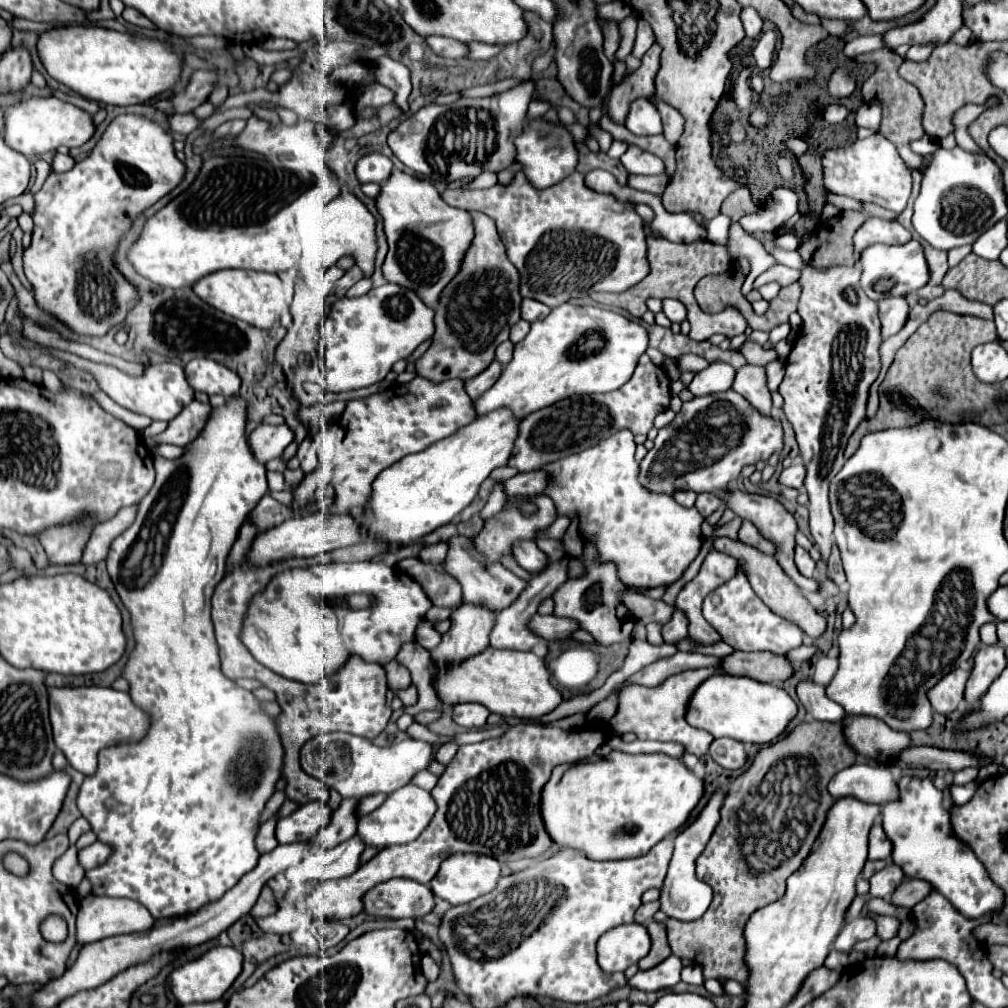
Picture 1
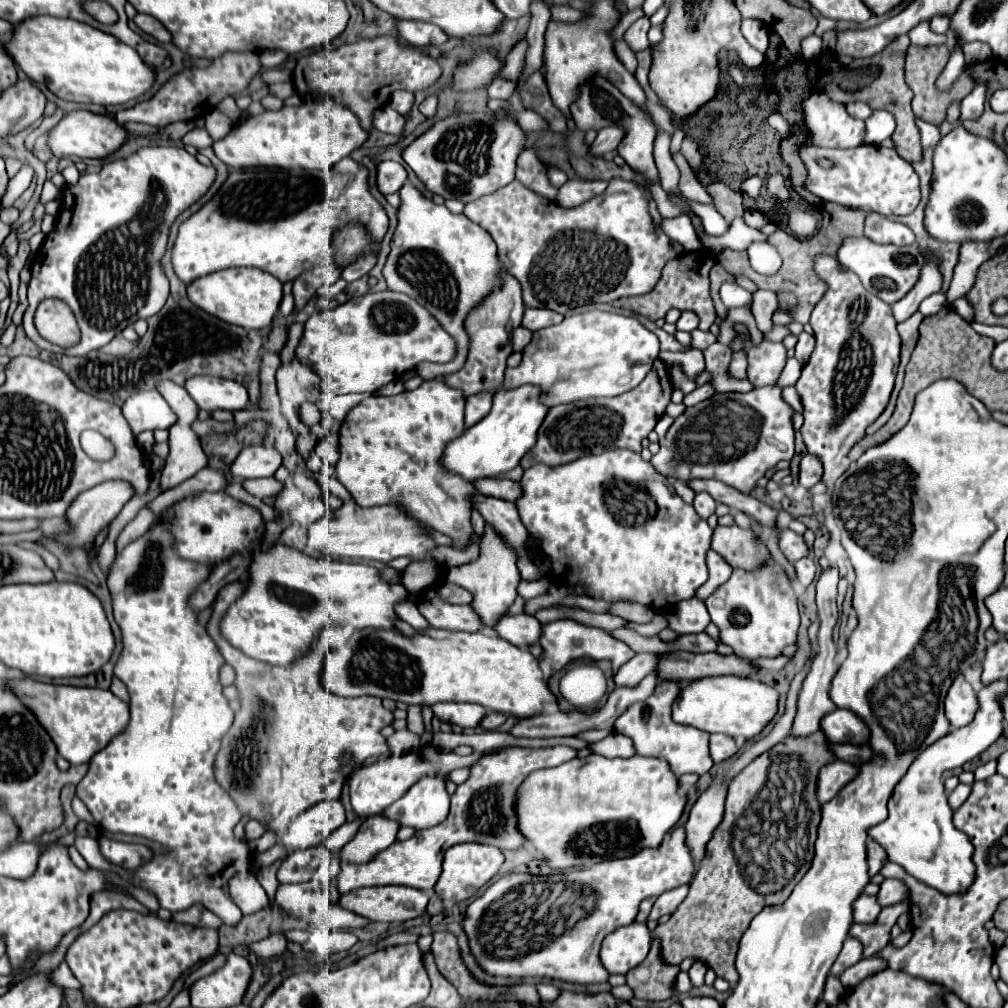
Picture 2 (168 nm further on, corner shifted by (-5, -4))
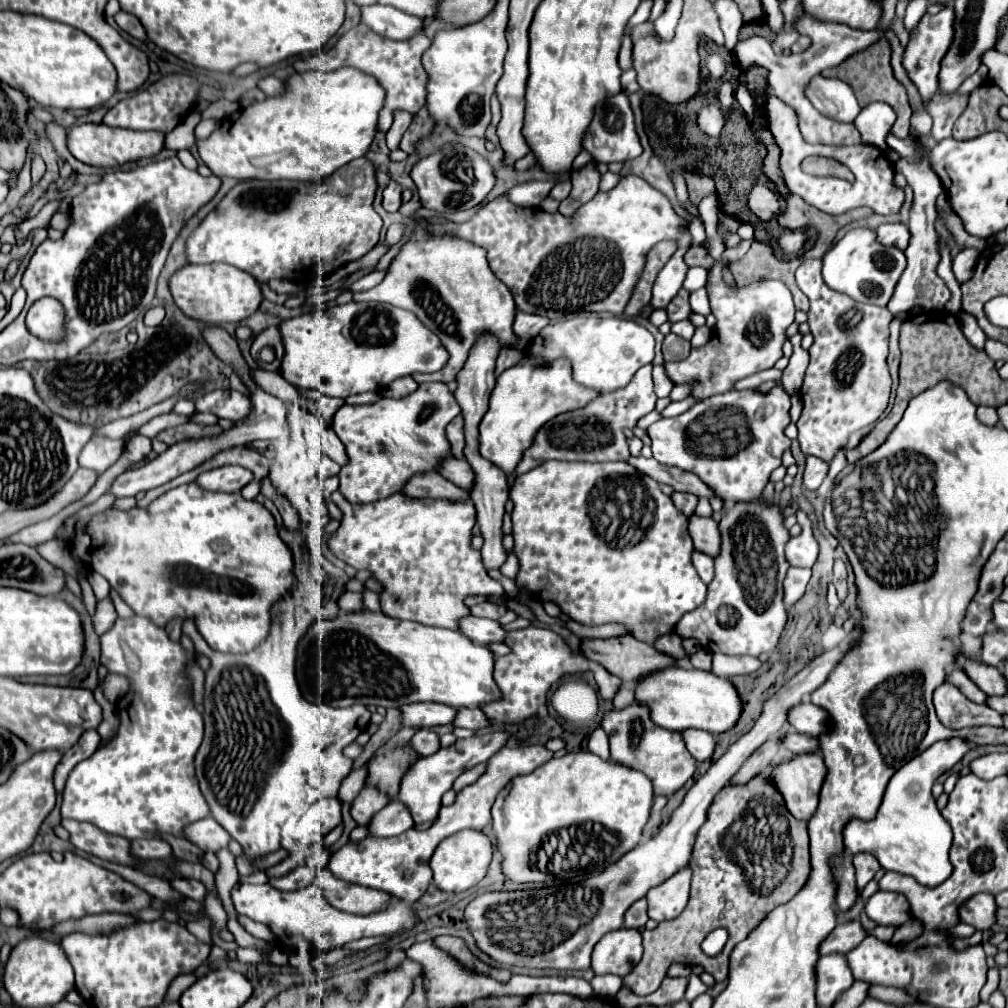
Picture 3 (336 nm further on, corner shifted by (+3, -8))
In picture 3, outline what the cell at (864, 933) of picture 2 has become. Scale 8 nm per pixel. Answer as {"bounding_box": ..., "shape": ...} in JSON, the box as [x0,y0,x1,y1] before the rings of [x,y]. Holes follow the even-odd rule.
{"bounding_box":[818,920,866,956],"shape":[[[858,920],[852,922],[840,922],[828,938],[820,944],[818,952],[820,956],[826,954],[848,954],[852,948],[856,948],[866,938],[866,930]]]}

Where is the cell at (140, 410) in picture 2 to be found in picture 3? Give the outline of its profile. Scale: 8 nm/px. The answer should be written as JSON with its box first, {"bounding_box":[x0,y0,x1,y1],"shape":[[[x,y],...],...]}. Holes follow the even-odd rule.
{"bounding_box":[78,438,124,474],"shape":[[[94,438],[82,448],[78,462],[82,468],[92,468],[102,474],[120,458],[122,450],[124,450],[124,440]]]}

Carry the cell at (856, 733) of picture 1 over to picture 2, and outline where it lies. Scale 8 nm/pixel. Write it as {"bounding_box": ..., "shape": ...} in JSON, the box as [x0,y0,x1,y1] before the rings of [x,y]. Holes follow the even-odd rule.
{"bounding_box":[822,710,868,744],"shape":[[[834,710],[822,720],[822,730],[832,744],[866,744],[868,728],[850,710]]]}

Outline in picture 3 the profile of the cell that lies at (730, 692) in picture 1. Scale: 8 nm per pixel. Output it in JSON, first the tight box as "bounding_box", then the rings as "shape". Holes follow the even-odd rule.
{"bounding_box":[634,666,742,734],"shape":[[[682,666],[662,668],[650,672],[648,676],[642,676],[634,686],[634,698],[638,704],[644,704],[650,710],[654,724],[676,732],[686,728],[698,728],[710,734],[720,734],[730,730],[742,712],[740,696],[726,678]]]}

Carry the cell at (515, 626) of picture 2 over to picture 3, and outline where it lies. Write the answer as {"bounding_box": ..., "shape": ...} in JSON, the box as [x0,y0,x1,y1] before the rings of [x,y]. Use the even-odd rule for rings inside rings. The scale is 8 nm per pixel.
{"bounding_box":[460,616,506,646],"shape":[[[466,616],[466,620],[460,620],[460,632],[482,646],[488,646],[490,642],[502,642],[506,638],[506,632],[496,620],[476,616]]]}

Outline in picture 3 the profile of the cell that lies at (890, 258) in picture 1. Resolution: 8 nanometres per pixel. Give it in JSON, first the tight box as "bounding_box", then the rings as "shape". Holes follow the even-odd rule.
{"bounding_box":[822,228,906,306],"shape":[[[870,228],[850,230],[836,246],[832,246],[822,258],[822,278],[836,290],[844,292],[856,302],[868,302],[876,306],[886,306],[898,278],[906,268],[906,256],[894,246],[882,246],[876,240],[876,232]]]}

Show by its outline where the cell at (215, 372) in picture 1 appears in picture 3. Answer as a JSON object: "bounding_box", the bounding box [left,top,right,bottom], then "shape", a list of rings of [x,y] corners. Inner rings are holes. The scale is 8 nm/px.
{"bounding_box":[196,390,252,420],"shape":[[[214,390],[198,396],[196,400],[198,412],[212,412],[218,418],[228,420],[242,420],[248,412],[252,412],[252,400],[248,400],[246,394],[240,394],[236,390]]]}

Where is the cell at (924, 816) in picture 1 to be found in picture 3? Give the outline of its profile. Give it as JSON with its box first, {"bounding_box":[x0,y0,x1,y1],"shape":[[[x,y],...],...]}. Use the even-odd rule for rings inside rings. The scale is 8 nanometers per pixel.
{"bounding_box":[844,738,968,886],"shape":[[[950,738],[932,744],[928,750],[912,758],[900,768],[884,792],[884,800],[878,814],[872,820],[850,820],[844,828],[844,846],[852,854],[872,854],[884,870],[894,870],[916,878],[924,886],[942,884],[952,874],[948,852],[952,846],[950,824],[942,818],[932,796],[932,784],[944,772],[950,772],[954,764],[968,752],[968,742]]]}

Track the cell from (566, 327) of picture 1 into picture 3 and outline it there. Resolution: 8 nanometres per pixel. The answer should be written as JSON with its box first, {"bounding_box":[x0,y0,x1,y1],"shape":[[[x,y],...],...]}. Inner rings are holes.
{"bounding_box":[526,318,654,394],"shape":[[[572,318],[556,324],[548,324],[526,346],[526,354],[540,354],[548,362],[564,356],[572,362],[574,380],[596,388],[604,394],[624,388],[638,368],[652,364],[654,360],[654,336],[636,320],[626,318]]]}

